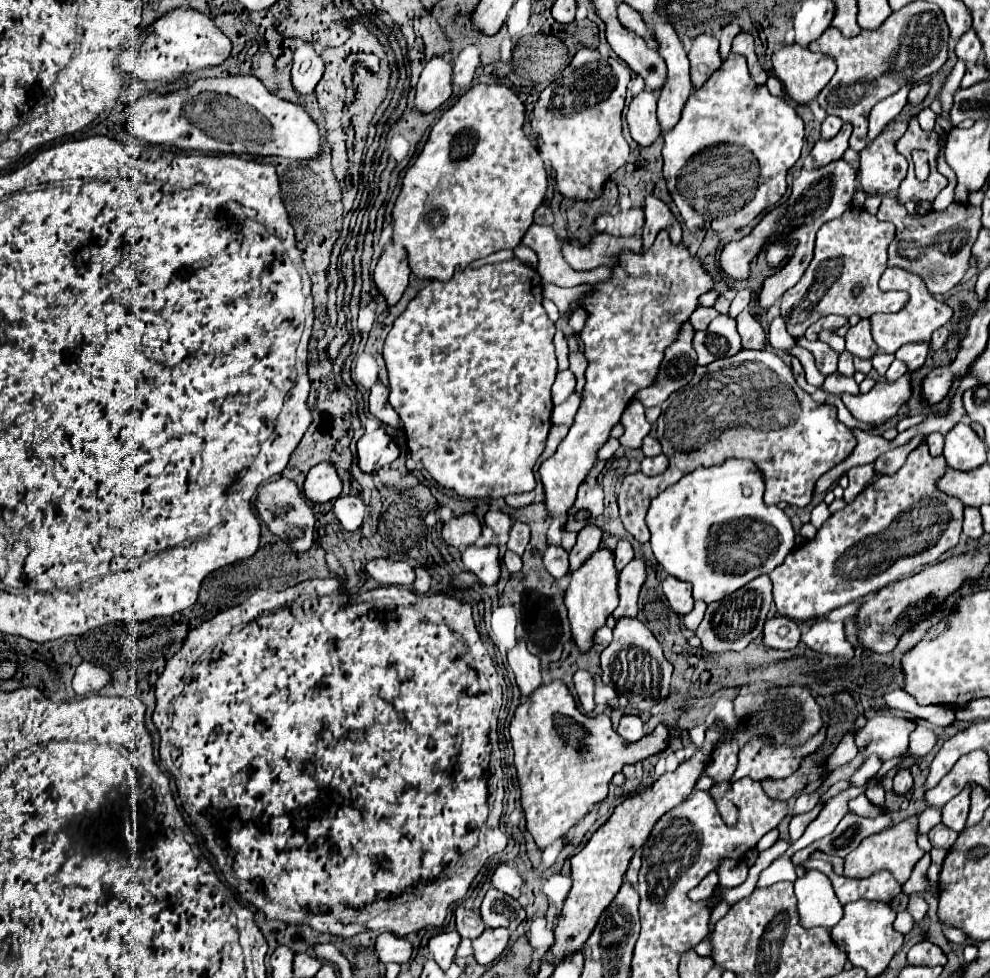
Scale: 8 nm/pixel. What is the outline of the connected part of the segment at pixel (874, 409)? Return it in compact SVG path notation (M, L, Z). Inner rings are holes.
M907 375L897 379L895 383L879 381L867 395L863 393L841 395L845 407L851 411L855 419L863 423L875 423L877 427L887 419L891 419L909 397L911 397L911 383Z

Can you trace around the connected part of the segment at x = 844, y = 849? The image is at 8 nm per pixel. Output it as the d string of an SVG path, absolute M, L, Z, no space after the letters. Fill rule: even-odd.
M847 813L841 823L835 827L835 831L823 839L817 839L815 843L811 843L809 847L797 851L793 855L793 863L799 865L803 861L809 859L811 853L815 853L817 849L829 855L839 855L839 857L847 857L849 851L853 851L861 839L875 835L883 829L891 827L891 817L889 815L879 815L879 817L859 817L855 813Z

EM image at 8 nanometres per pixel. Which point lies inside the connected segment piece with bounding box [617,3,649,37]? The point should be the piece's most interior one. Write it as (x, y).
(628, 16)

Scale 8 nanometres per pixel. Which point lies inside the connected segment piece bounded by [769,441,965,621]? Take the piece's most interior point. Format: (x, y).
(902, 522)

